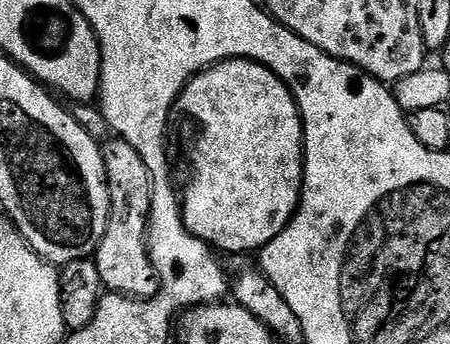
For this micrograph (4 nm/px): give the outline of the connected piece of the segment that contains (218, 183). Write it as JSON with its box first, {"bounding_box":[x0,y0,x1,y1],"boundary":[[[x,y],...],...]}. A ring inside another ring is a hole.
{"bounding_box":[178,59,304,252],"boundary":[[[228,59],[199,71],[182,89],[178,107],[200,126],[196,156],[192,159],[192,180],[182,191],[186,229],[217,252],[259,252],[288,227],[304,191],[304,122],[300,120],[296,98],[270,68],[252,59]]]}

